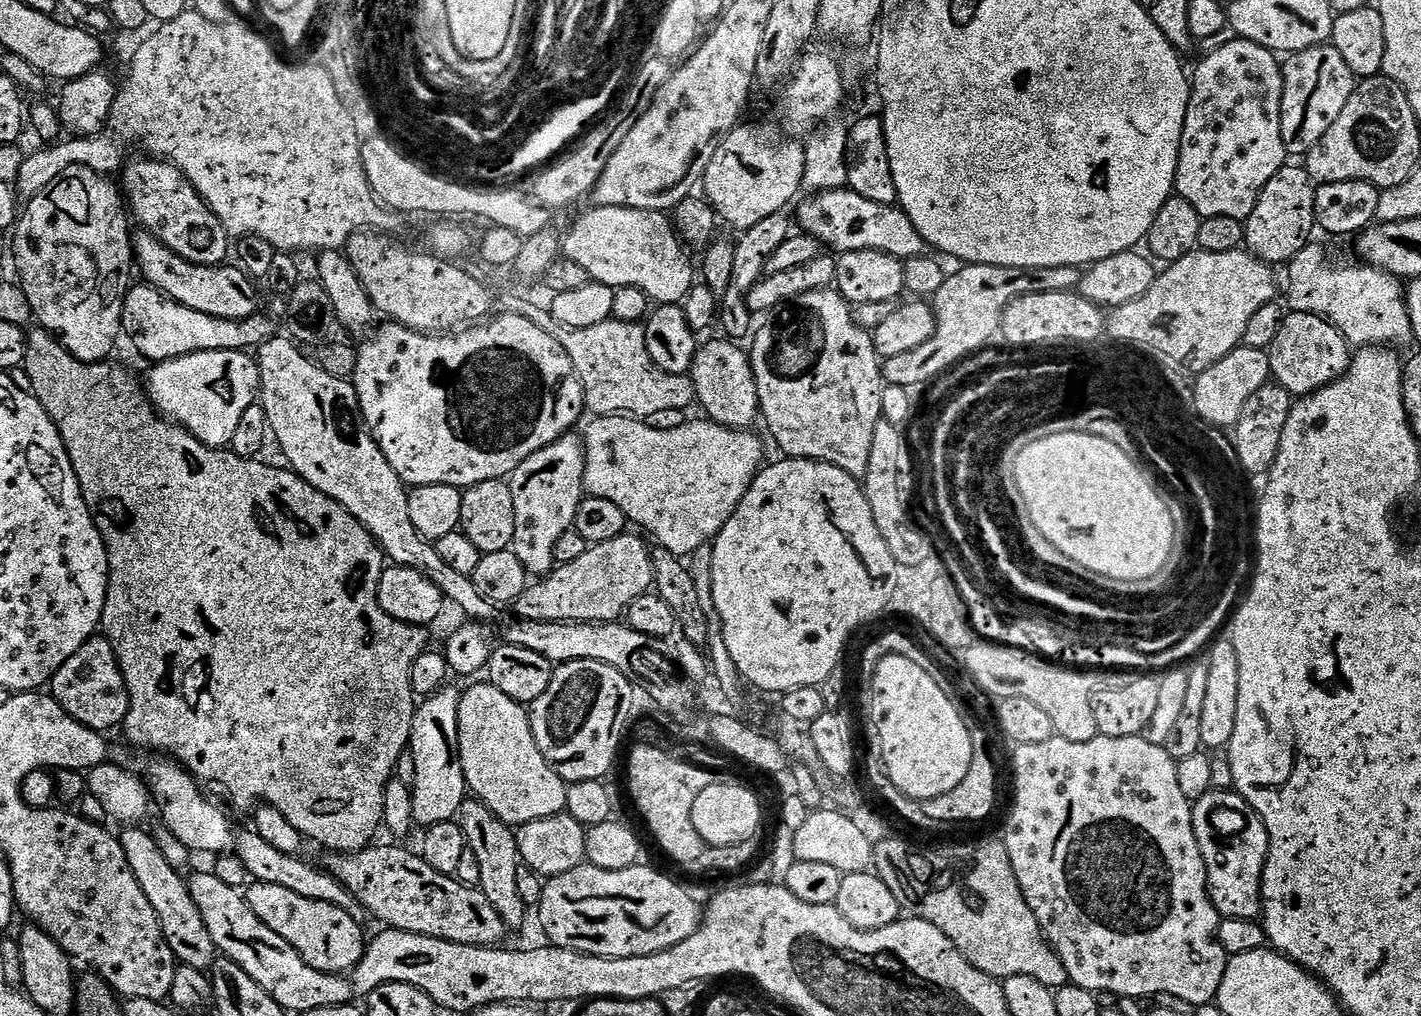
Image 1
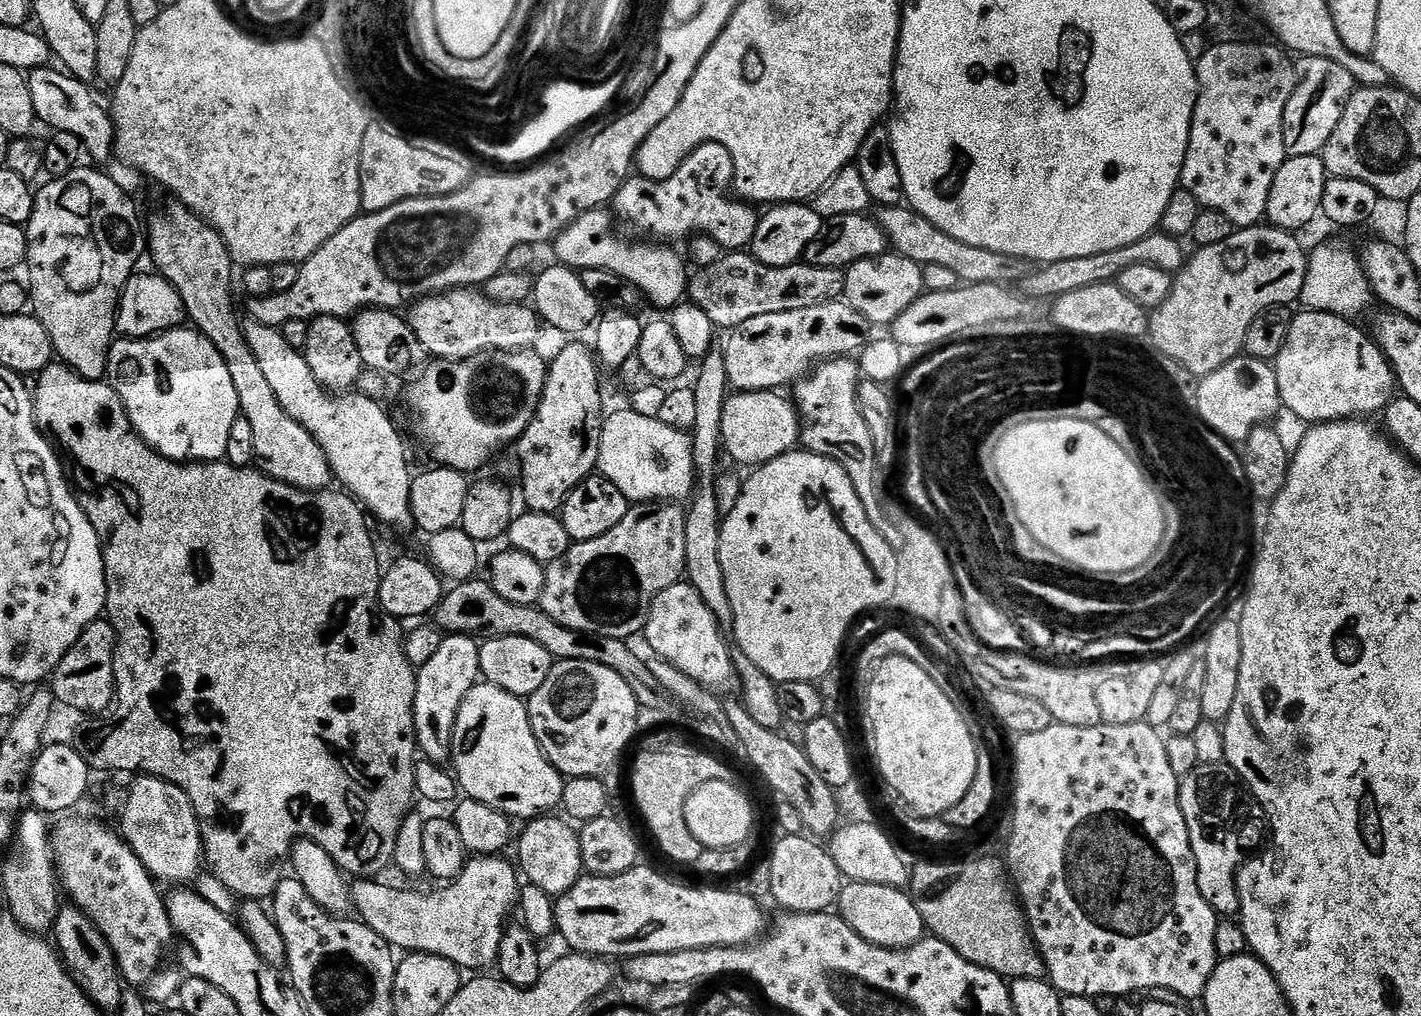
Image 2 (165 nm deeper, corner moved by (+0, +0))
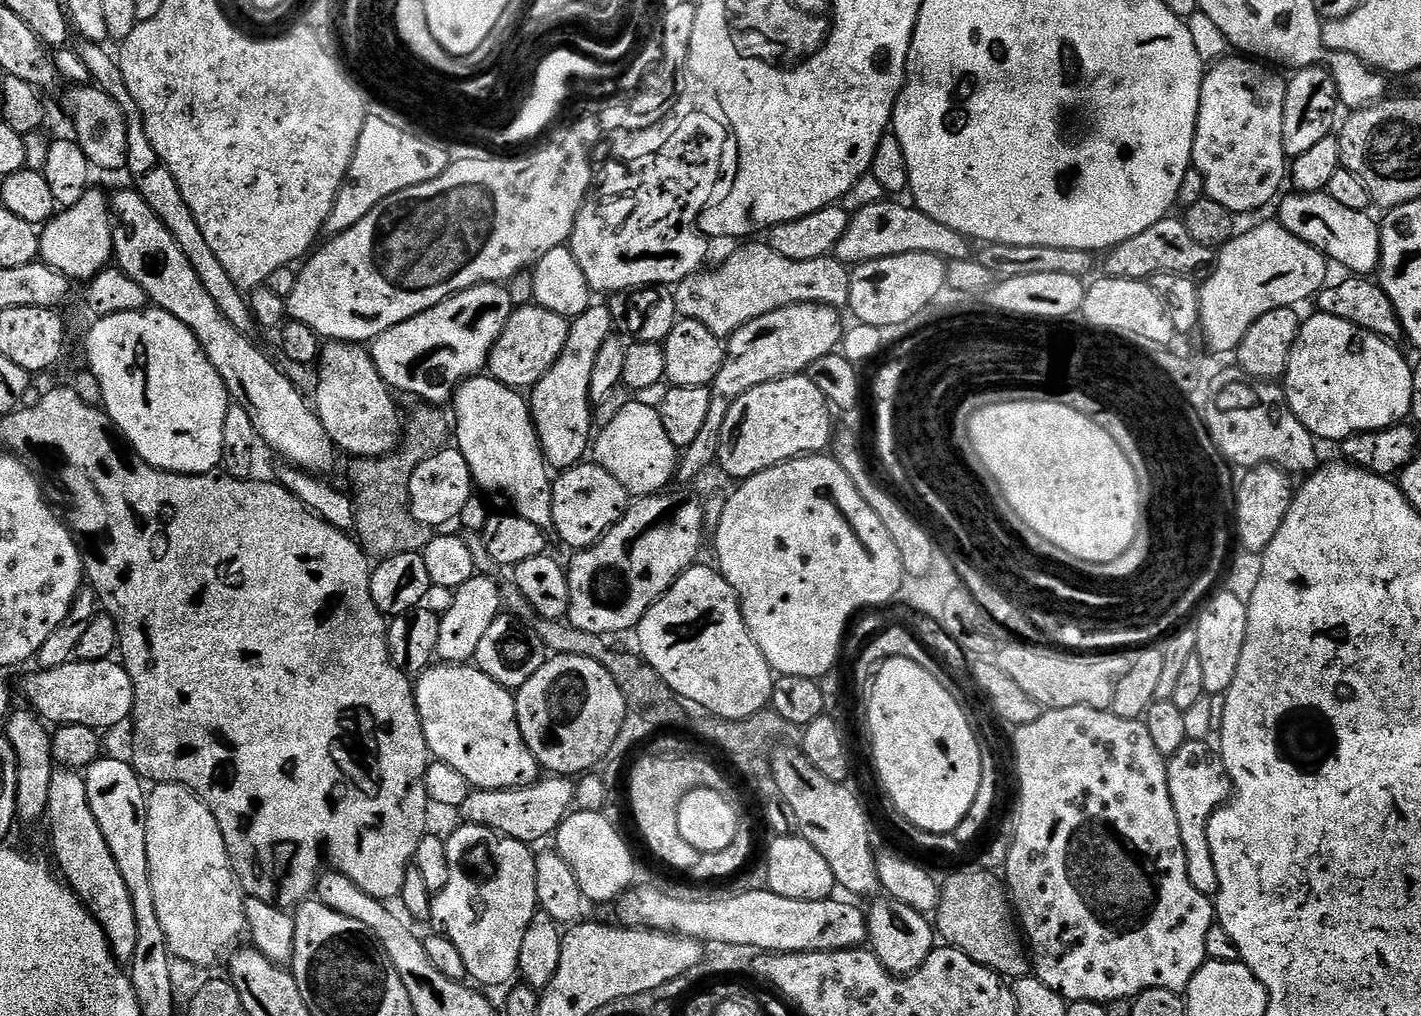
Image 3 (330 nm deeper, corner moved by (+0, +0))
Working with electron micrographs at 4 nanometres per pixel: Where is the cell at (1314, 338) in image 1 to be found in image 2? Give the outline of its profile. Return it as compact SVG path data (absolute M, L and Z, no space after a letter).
M1307 310L1297 311L1292 317L1292 325L1290 326L1290 334L1286 338L1286 346L1282 346L1282 350L1277 354L1274 361L1276 369L1276 377L1278 378L1278 390L1280 391L1280 403L1285 409L1288 408L1300 420L1305 420L1305 425L1315 426L1317 424L1329 424L1331 420L1350 420L1353 418L1372 418L1372 415L1383 413L1384 407L1394 399L1398 392L1396 383L1396 375L1392 372L1390 362L1384 356L1384 352L1380 349L1380 345L1376 343L1371 335L1368 336L1359 328L1359 323L1353 322L1351 319L1335 316L1334 314L1326 314L1325 312L1310 312Z

